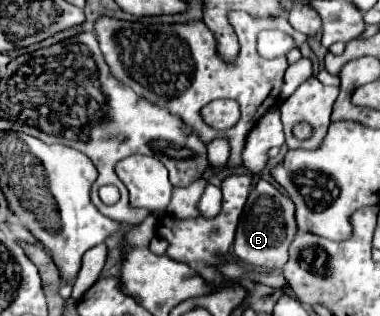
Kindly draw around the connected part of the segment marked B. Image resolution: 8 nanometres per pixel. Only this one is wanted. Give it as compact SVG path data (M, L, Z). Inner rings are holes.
M261 178L251 190L245 210L241 214L233 242L233 254L247 266L259 270L281 270L283 264L289 260L289 246L295 234L297 234L295 204L291 202L289 196L285 196L283 192L279 192L275 186Z

